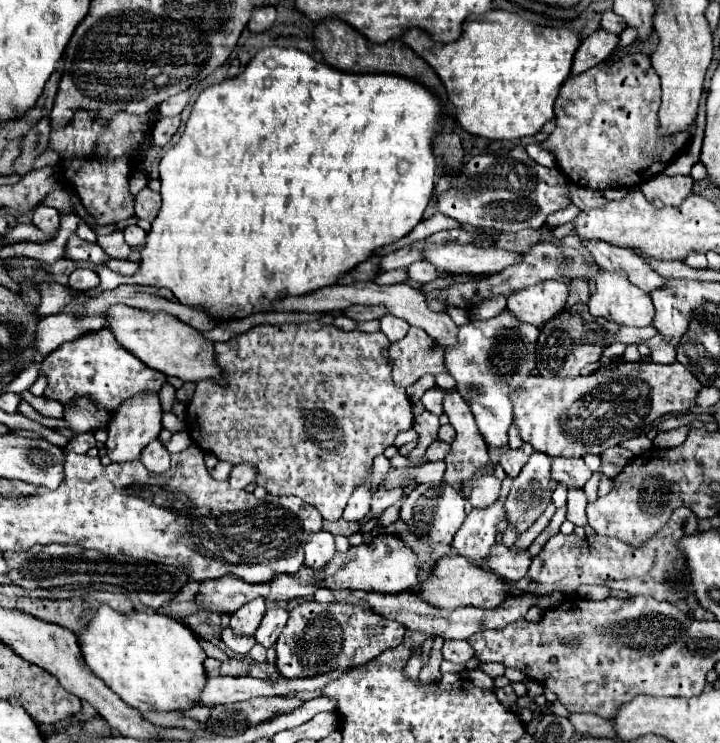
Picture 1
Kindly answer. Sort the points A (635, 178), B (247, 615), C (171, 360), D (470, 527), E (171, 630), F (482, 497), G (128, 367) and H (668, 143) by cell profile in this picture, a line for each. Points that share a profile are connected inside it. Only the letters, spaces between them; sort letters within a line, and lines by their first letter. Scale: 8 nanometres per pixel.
A H
B
C
D
E
F
G

